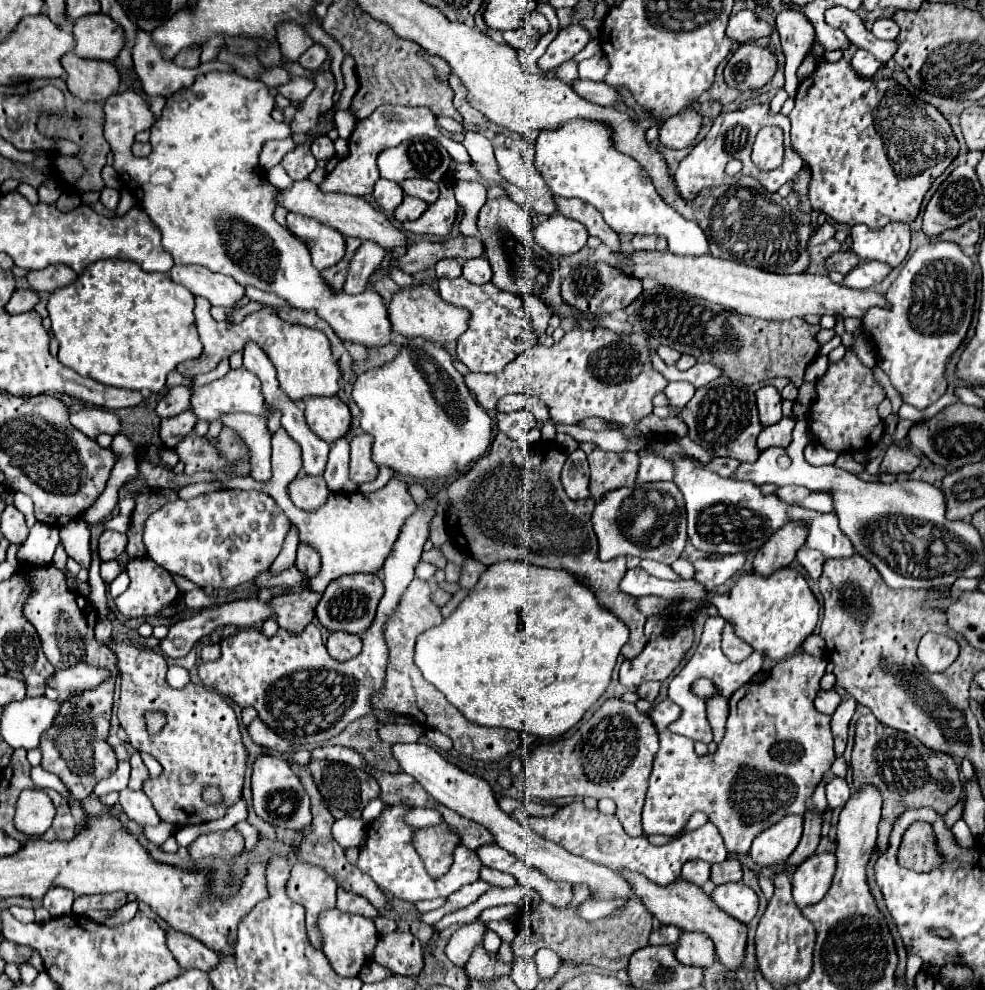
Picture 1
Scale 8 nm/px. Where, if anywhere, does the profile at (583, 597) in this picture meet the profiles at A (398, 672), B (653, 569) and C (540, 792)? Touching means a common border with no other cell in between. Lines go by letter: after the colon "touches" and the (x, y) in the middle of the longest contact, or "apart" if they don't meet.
A: touches (443, 692)
B: apart
C: touches (551, 739)

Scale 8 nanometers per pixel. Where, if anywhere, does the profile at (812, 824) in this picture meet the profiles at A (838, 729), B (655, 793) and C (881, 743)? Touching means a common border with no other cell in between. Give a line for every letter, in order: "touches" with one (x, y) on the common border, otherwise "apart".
A: apart
B: touches (806, 808)
C: apart

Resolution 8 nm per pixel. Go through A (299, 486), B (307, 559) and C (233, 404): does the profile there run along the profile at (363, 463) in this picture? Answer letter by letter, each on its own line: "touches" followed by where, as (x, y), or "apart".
A: apart
B: apart
C: apart

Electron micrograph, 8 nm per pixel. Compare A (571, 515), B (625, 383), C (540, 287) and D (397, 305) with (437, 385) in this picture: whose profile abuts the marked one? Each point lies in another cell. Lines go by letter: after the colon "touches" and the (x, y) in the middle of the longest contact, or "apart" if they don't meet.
A: touches (481, 456)
B: touches (474, 396)
C: apart
D: touches (423, 337)

